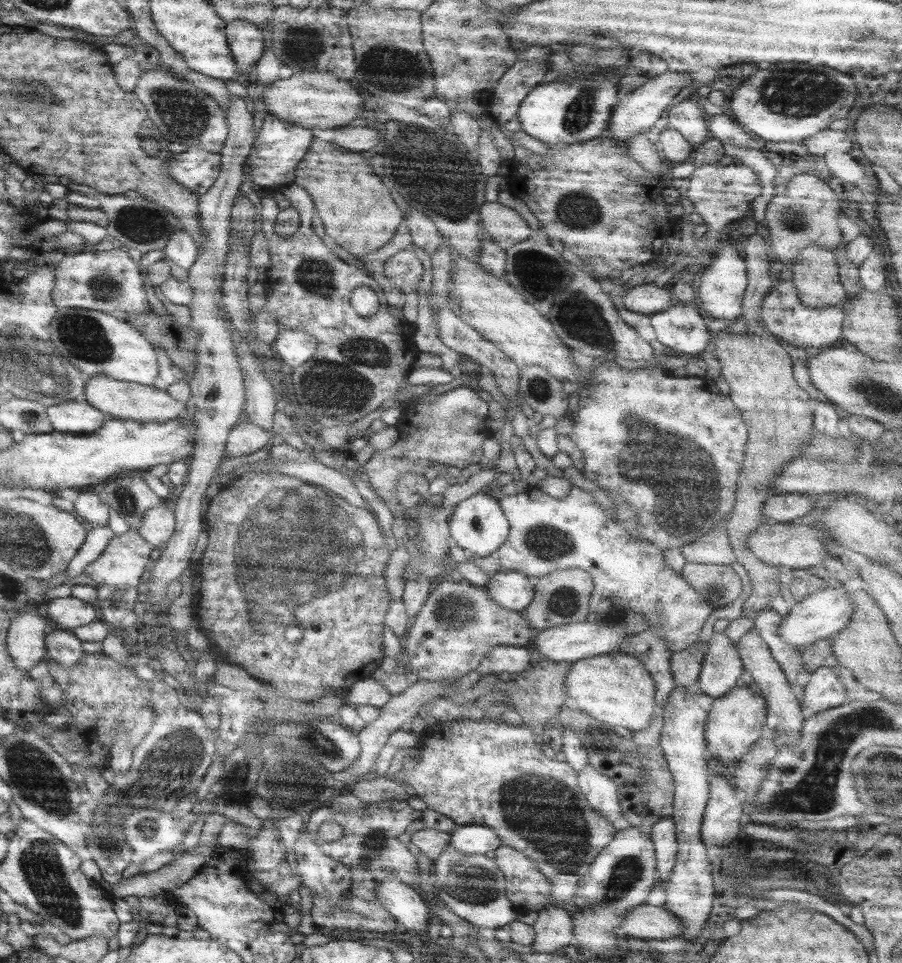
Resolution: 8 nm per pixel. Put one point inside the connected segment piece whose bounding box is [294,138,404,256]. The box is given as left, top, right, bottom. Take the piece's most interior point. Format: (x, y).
(356, 209)

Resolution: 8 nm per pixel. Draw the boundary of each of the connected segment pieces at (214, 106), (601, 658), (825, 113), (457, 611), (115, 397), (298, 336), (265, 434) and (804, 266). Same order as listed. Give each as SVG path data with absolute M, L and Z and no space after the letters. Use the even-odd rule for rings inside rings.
M150 66L142 71L133 93L144 105L160 134L170 142L180 142L184 146L203 148L210 152L221 151L229 133L227 118L224 117L226 110L204 89L196 88L166 68Z
M612 651L588 657L571 664L565 680L567 696L577 704L577 709L594 720L613 729L634 731L647 727L653 719L655 709L655 684L647 668L636 657Z
M772 63L768 70L757 70L731 95L730 116L739 122L752 136L770 140L770 142L804 142L808 152L824 156L830 150L850 152L852 140L846 132L824 130L834 128L838 118L846 118L856 104L858 90L854 81L846 74L834 72L826 66L810 68L806 63Z
M447 577L429 593L404 636L403 647L408 654L410 670L419 680L451 682L476 670L491 648L502 645L524 647L533 640L534 634L519 612L500 608L485 587Z
M106 376L88 377L84 387L84 398L92 407L102 414L108 414L112 419L132 420L146 423L164 423L166 421L180 419L186 412L186 402L174 400L168 392L158 390L154 386L122 382Z
M281 330L272 344L276 358L296 369L308 362L317 349L317 340L301 330Z
M242 420L230 430L225 442L225 453L230 458L250 455L264 448L272 436L272 429L264 429L255 423Z
M811 244L797 255L791 268L798 298L810 308L836 306L847 296L839 281L836 253Z

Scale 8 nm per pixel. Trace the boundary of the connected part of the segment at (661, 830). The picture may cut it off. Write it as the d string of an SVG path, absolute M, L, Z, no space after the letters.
M662 817L651 826L650 840L655 848L656 880L666 882L676 864L677 834L673 818Z

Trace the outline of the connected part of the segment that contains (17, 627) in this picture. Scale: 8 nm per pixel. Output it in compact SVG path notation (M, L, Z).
M38 605L14 614L7 630L6 646L16 668L28 672L46 659L45 638L56 626L40 615Z

